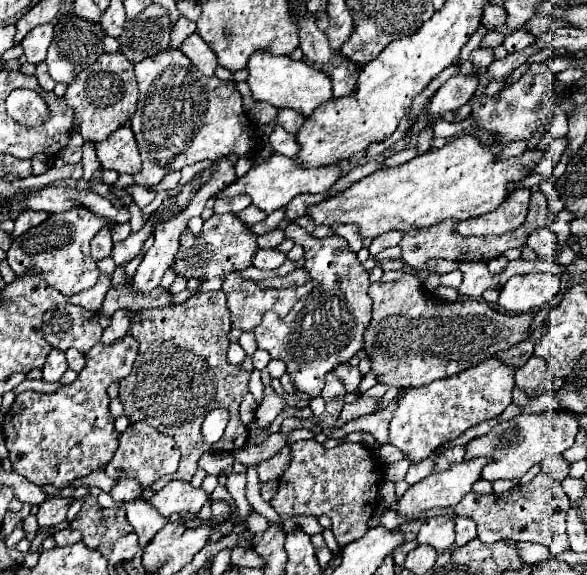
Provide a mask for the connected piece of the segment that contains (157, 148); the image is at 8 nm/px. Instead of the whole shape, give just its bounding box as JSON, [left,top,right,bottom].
[134,48,260,186]

